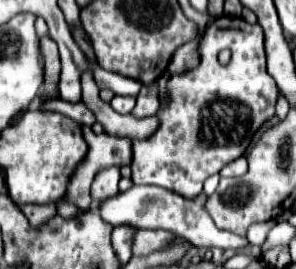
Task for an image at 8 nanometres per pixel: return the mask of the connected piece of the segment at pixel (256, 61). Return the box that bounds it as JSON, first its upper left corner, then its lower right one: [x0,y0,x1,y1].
[133,16,279,198]

